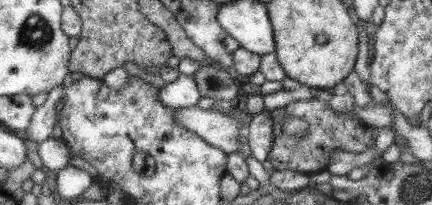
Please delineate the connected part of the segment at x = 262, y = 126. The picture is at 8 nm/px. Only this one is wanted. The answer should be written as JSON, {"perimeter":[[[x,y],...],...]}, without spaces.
{"perimeter":[[[265,109],[258,115],[252,115],[248,126],[247,140],[250,156],[260,163],[266,161],[272,146],[270,111]]]}

